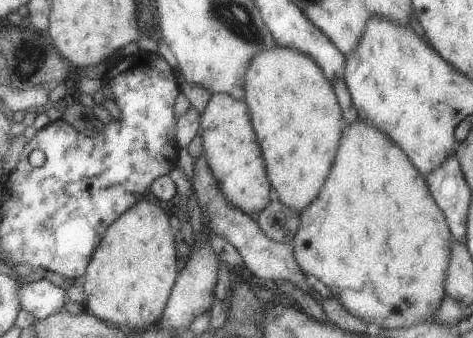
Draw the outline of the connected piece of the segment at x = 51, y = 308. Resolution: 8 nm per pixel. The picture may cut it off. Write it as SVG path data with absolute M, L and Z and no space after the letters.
M20 278L17 282L19 282L21 308L31 312L35 321L59 312L67 302L67 291L45 278L29 283Z

